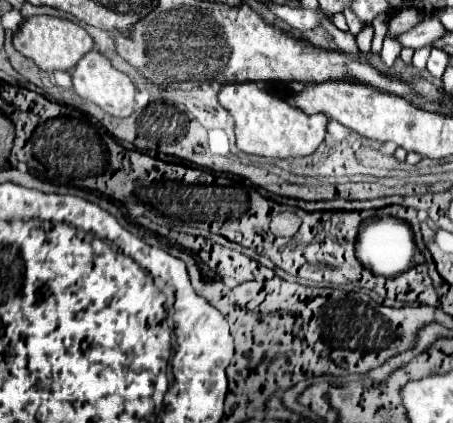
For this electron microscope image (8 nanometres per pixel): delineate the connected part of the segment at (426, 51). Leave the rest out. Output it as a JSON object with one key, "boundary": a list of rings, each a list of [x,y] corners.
{"boundary":[[[424,46],[414,52],[412,64],[419,70],[426,68],[432,46]]]}

